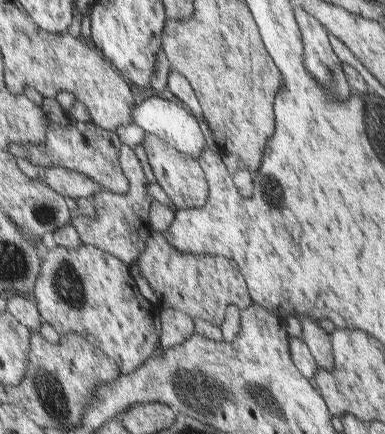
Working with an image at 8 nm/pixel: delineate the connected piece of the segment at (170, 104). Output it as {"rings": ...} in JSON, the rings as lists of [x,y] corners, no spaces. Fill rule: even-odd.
{"rings":[[[154,95],[149,99],[143,99],[141,103],[135,103],[132,107],[132,123],[143,128],[145,132],[159,137],[176,151],[197,157],[200,161],[200,154],[207,142],[201,132],[198,120],[185,107],[177,105],[175,101],[167,99],[166,96],[156,97]]]}

